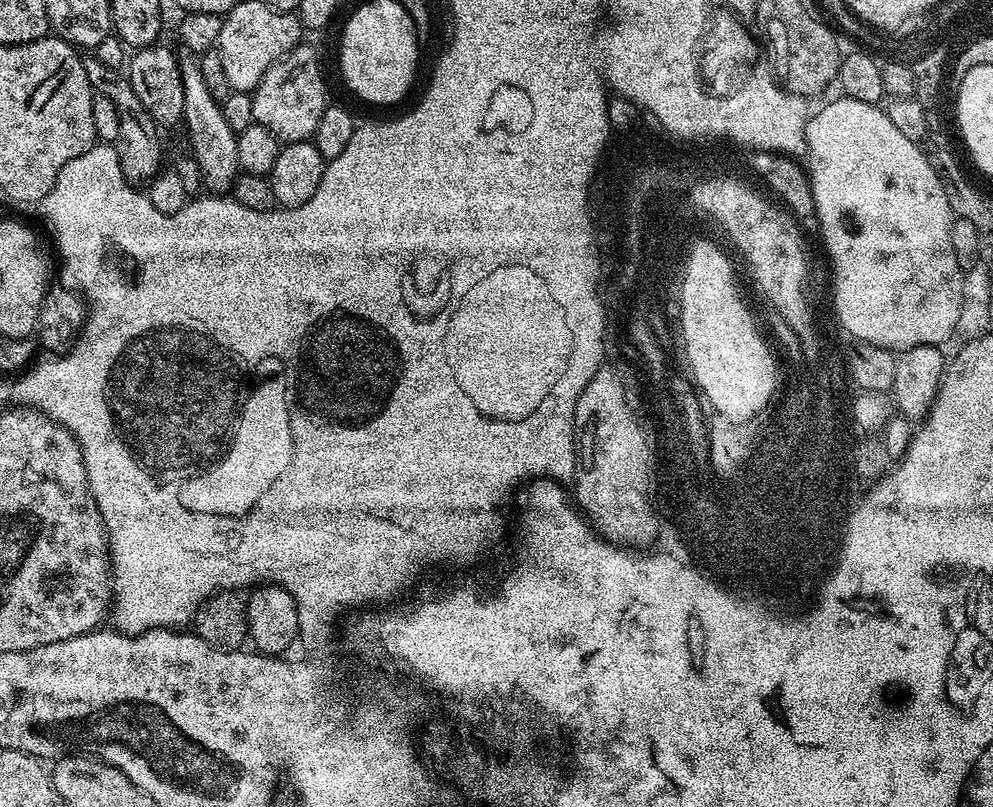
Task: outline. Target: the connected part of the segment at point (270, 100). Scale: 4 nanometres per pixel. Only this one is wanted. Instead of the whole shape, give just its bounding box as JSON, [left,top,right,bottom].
[251,42,330,144]

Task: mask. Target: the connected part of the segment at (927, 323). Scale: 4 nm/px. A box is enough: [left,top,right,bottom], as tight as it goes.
[806,98,965,354]

